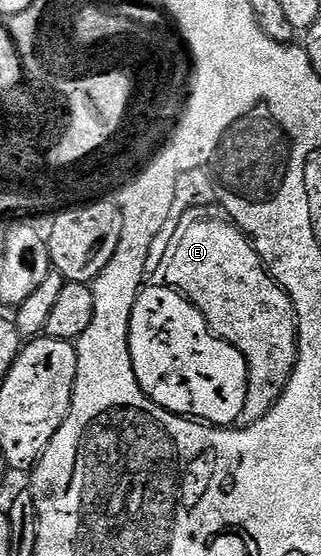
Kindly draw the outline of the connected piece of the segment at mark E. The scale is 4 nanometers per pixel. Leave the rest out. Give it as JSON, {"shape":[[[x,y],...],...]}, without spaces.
{"shape":[[[186,221],[171,245],[165,260],[169,283],[173,283],[174,289],[194,304],[199,318],[208,322],[208,327],[218,338],[234,345],[234,349],[242,353],[248,366],[248,388],[242,393],[244,403],[240,407],[239,422],[247,425],[262,421],[262,417],[266,417],[266,413],[270,413],[270,409],[282,397],[296,368],[296,354],[300,350],[296,340],[296,310],[292,298],[276,291],[276,287],[268,283],[268,275],[260,271],[260,263],[256,263],[256,255],[244,247],[244,239],[240,239],[240,235],[228,227],[220,227],[220,223]]]}

